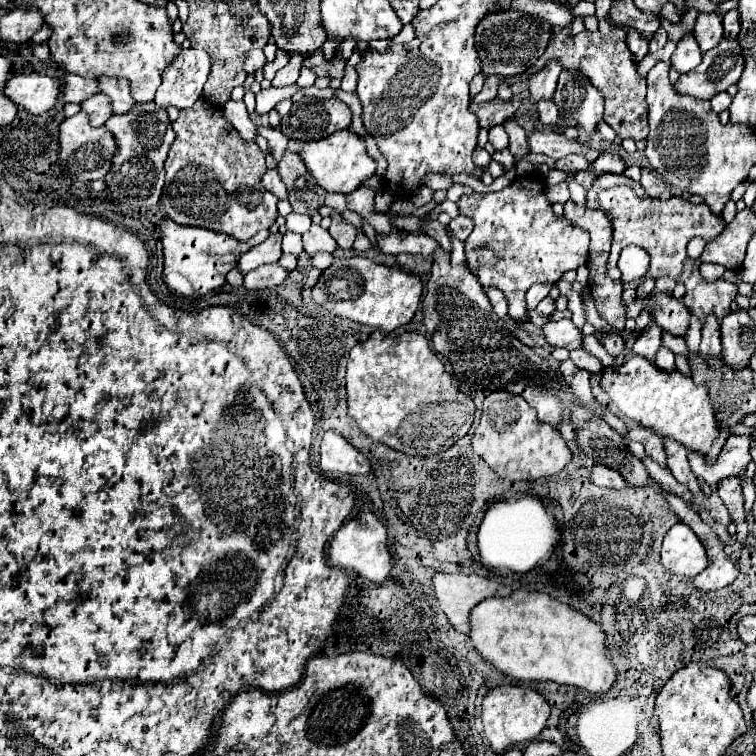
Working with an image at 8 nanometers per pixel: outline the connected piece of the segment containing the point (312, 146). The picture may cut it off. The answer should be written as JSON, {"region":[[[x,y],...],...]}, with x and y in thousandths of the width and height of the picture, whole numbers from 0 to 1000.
{"region":[[[446,173],[430,184],[422,187],[409,187],[401,189],[396,208],[401,210],[403,221],[409,224],[409,229],[417,234],[419,245],[427,247],[433,255],[464,255],[467,250],[472,250],[478,245],[480,237],[491,234],[496,229],[496,213],[485,205],[483,200],[483,187],[478,181],[472,181],[464,173]]]}

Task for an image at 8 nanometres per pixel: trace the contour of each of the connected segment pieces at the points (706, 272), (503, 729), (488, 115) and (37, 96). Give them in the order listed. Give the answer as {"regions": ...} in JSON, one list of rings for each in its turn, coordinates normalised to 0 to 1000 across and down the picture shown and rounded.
{"regions":[[[[930,348],[927,351],[927,364],[935,372],[946,372],[946,369],[956,366],[956,361],[959,361],[959,353],[956,351],[946,351],[946,348]]],[[[663,906],[649,911],[639,927],[639,964],[649,991],[663,999],[676,988],[692,985],[697,980],[708,980],[718,967],[726,951],[724,927],[705,911],[684,909],[684,906]]],[[[660,128],[655,134],[644,134],[644,136],[623,136],[620,144],[623,149],[631,152],[634,157],[634,168],[647,171],[652,165],[663,165],[665,160],[671,160],[673,155],[681,152],[681,147],[687,144],[687,134],[676,131],[676,134],[663,134]]],[[[15,99],[4,118],[4,126],[15,131],[20,139],[36,144],[44,152],[54,152],[65,147],[78,123],[78,104],[60,99]]]]}

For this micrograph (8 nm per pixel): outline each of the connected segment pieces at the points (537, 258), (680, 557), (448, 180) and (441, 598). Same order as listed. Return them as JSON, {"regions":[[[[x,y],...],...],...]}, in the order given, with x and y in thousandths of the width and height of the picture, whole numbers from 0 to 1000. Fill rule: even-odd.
{"regions":[[[[710,229],[684,234],[673,247],[655,255],[612,258],[607,279],[628,295],[626,308],[615,316],[618,353],[628,361],[639,382],[657,380],[673,401],[673,419],[692,425],[694,388],[705,374],[737,374],[739,366],[776,348],[779,308],[734,287],[729,269],[721,263],[721,237]]],[[[893,692],[877,713],[874,745],[882,755],[917,766],[935,750],[935,734],[922,708],[906,692]]],[[[565,231],[562,234],[562,245],[573,253],[591,251],[599,243],[598,234],[591,231]]],[[[575,758],[570,763],[570,774],[575,779],[575,790],[581,803],[591,813],[599,832],[607,837],[620,835],[620,806],[639,795],[642,790],[671,790],[676,776],[634,763],[634,761],[612,761],[612,758]]]]}

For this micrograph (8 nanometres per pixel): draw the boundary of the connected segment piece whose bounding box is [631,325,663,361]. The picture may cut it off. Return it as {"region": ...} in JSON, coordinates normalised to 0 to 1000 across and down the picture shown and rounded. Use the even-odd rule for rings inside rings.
{"region":[[[864,430],[861,435],[856,435],[843,451],[840,451],[840,456],[837,456],[837,470],[848,470],[848,472],[853,472],[853,475],[858,475],[858,478],[864,478],[866,475],[866,470],[869,470],[869,464],[872,464],[872,459],[874,459],[874,433],[872,430]]]}

